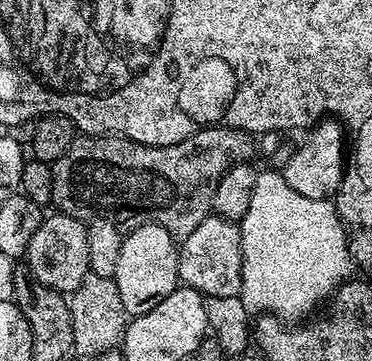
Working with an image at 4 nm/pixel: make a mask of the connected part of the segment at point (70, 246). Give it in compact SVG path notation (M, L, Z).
M57 211L43 216L40 227L36 227L36 235L32 235L32 243L28 243L24 258L25 268L32 271L44 287L52 287L57 293L69 295L84 283L84 275L88 275L88 235L86 221L77 217L70 217L67 213Z

